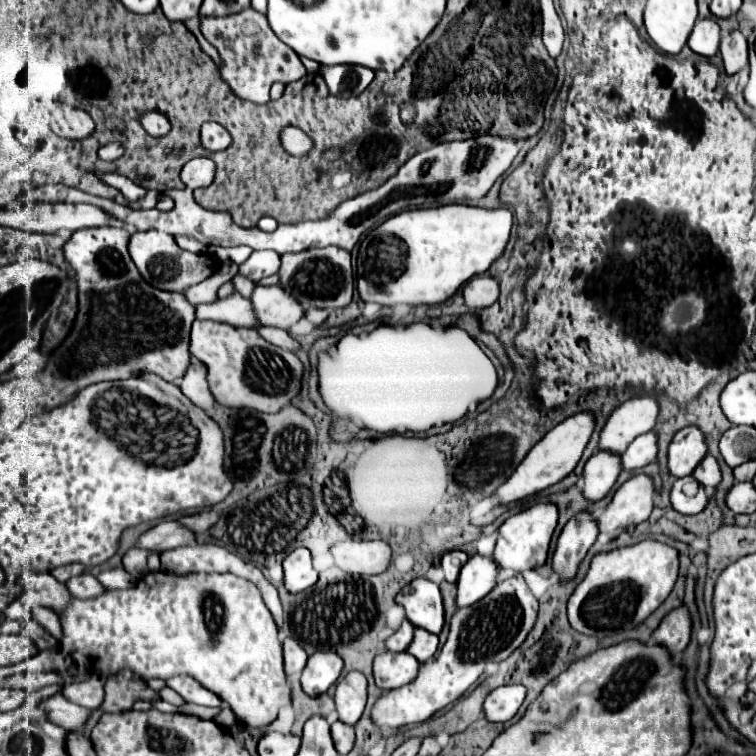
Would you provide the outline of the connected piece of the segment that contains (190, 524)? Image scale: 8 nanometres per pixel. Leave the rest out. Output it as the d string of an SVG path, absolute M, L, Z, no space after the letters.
M203 510L193 516L183 516L179 522L197 534L205 534L211 526L215 526L219 522L219 516L221 516L221 512L217 512L217 510Z

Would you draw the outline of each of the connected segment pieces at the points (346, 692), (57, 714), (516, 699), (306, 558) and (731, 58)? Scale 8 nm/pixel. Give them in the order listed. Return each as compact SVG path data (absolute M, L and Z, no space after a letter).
M349 672L337 682L335 706L339 720L345 724L355 724L367 704L367 678L361 672Z
M55 694L51 696L45 704L45 712L49 716L49 720L61 728L65 728L67 732L75 732L75 730L81 730L87 722L87 718L91 716L91 710L89 708L83 708L83 706L77 706L73 702L69 702L65 696L61 694Z
M499 686L489 692L483 702L483 712L489 722L511 720L525 700L525 686Z
M307 548L293 550L283 560L283 572L285 572L285 588L289 592L301 592L317 582L317 572L311 566L311 554Z
M739 30L729 32L721 38L721 58L727 76L733 76L747 68L747 40Z

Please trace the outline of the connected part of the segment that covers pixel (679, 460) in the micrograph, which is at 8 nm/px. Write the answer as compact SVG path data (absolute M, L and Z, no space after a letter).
M697 426L679 430L669 446L669 470L675 478L689 476L695 466L705 458L707 442L705 434Z

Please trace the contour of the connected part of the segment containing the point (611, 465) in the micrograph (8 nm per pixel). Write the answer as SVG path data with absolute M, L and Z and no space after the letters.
M599 450L595 452L587 464L585 464L585 486L583 494L589 500L601 500L607 496L607 492L617 482L617 476L621 474L621 456L613 454L611 450Z

